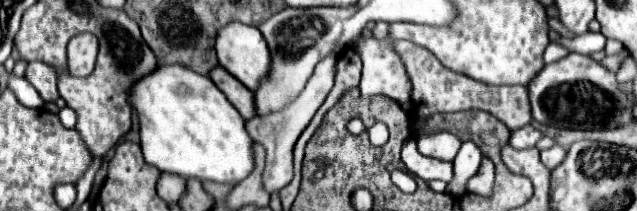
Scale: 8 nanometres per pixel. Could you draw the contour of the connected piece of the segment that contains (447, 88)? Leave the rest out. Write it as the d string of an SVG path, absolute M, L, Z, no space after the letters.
M398 42L398 54L402 56L408 76L412 80L412 114L414 118L426 118L436 112L460 112L460 110L484 110L496 116L502 124L508 128L520 128L532 120L530 104L528 104L528 90L526 86L486 86L482 82L476 82L468 76L456 74L448 68L444 68L436 56L412 42Z

